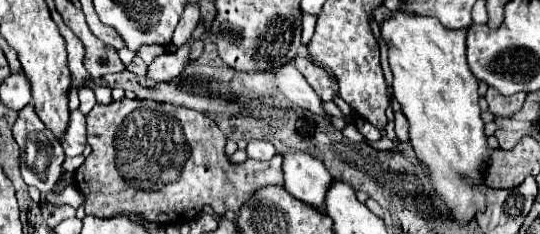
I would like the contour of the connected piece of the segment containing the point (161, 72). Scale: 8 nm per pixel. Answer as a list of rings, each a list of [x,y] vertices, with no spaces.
[[[185,43],[175,53],[167,53],[157,57],[147,71],[147,77],[153,81],[173,81],[189,61],[189,43]]]

